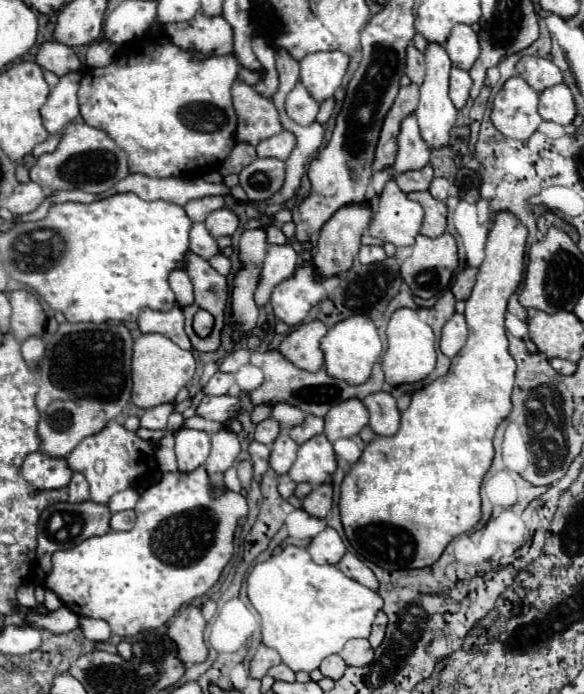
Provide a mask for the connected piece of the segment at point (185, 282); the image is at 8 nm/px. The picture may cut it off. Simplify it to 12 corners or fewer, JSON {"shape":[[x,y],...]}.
{"shape":[[183,268],[171,272],[169,284],[179,306],[193,302],[193,286]]}

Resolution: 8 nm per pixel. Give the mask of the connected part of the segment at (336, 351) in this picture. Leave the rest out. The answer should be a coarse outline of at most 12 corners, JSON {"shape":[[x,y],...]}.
{"shape":[[367,316],[337,322],[321,340],[329,376],[363,384],[381,356]]}

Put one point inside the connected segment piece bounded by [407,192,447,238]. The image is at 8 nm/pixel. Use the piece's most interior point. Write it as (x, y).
(435, 221)

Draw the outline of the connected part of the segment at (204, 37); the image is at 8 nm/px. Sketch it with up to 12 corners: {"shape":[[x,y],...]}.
{"shape":[[201,10],[165,36],[199,56],[235,54],[233,28]]}

